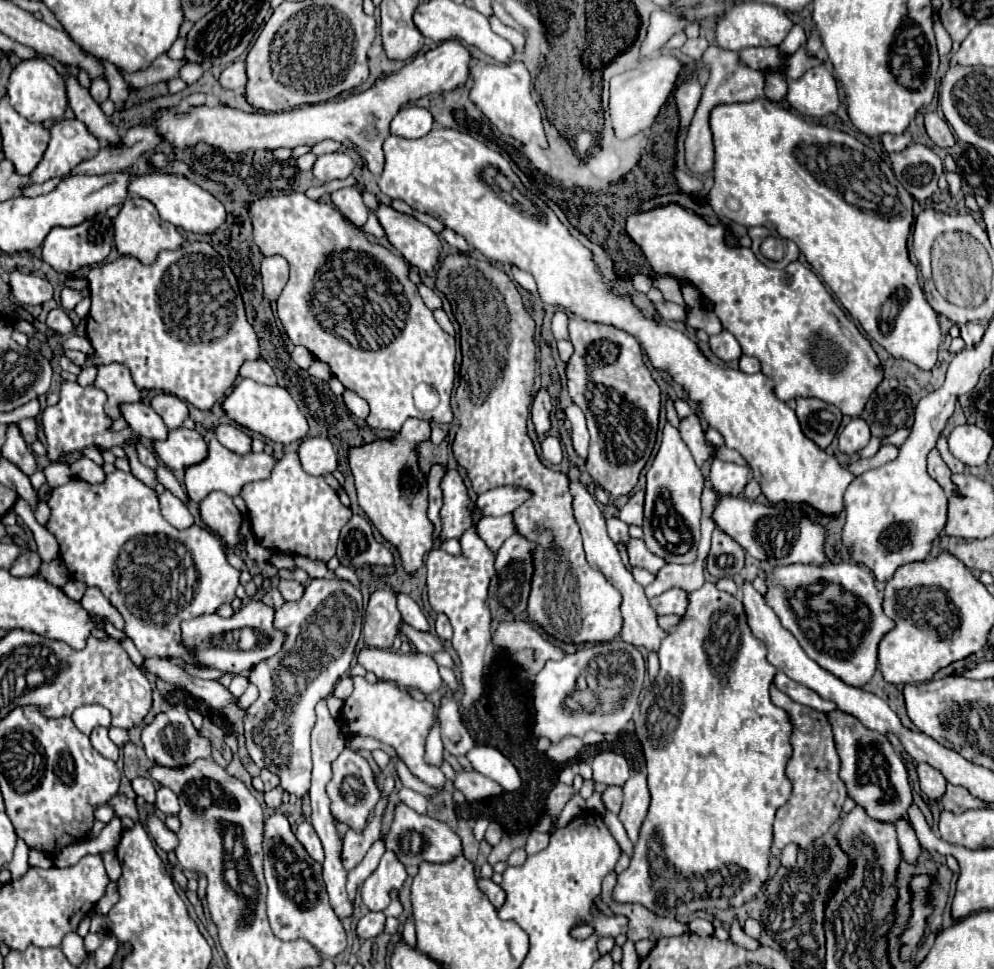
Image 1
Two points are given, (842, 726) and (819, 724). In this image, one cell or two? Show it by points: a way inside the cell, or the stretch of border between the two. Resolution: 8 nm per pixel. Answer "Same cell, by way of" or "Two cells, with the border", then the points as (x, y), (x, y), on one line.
Two cells, with the border (827, 713), (831, 728), (833, 729), (836, 749), (841, 759), (839, 776), (847, 787), (848, 795)

